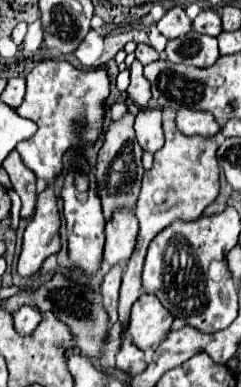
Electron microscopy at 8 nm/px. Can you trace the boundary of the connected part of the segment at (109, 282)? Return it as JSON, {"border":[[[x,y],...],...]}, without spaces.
{"border":[[[114,266],[102,282],[102,298],[104,298],[104,308],[110,316],[110,324],[118,320],[116,306],[118,306],[118,288],[120,288],[120,278],[122,278],[122,266]]]}

